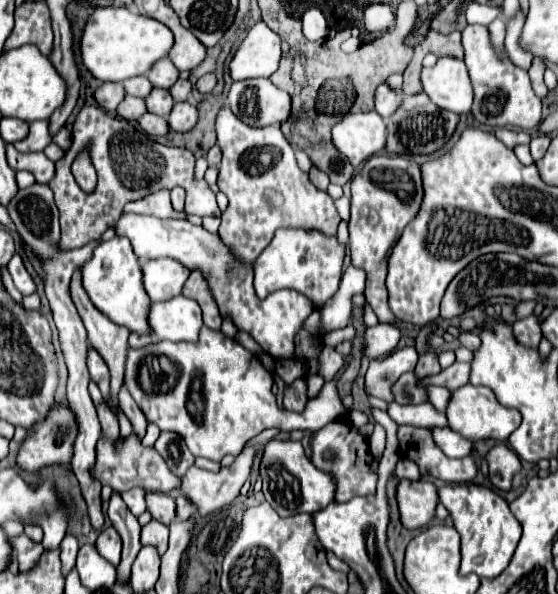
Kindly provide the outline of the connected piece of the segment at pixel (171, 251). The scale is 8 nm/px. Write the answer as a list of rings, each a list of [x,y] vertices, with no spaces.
[[[122,214],[120,220],[114,224],[114,232],[116,236],[126,236],[132,242],[138,260],[166,256],[182,262],[190,270],[200,268],[210,284],[222,316],[230,314],[238,330],[248,332],[272,358],[292,358],[294,334],[302,328],[302,322],[308,318],[308,314],[312,314],[312,302],[304,294],[296,290],[278,290],[278,294],[270,294],[264,300],[256,298],[252,290],[252,266],[236,262],[230,250],[218,238],[218,234],[210,234],[206,228],[194,226],[188,220],[160,220],[154,216]]]

